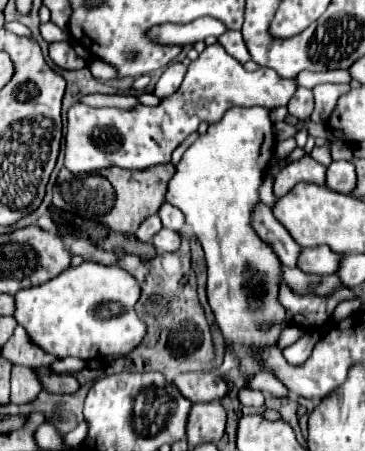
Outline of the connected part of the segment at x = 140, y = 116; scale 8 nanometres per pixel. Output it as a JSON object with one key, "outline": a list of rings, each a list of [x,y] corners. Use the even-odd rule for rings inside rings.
{"outline":[[[215,43],[205,47],[197,61],[189,63],[179,91],[171,97],[161,99],[161,103],[155,107],[135,105],[133,109],[95,109],[83,103],[75,103],[67,115],[69,129],[65,137],[65,167],[73,173],[91,173],[107,167],[147,169],[153,165],[169,163],[171,153],[187,135],[197,131],[201,121],[213,125],[223,117],[227,109],[235,105],[261,105],[275,109],[287,105],[295,91],[295,79],[281,79],[275,71],[269,71],[267,67],[249,73],[219,43]]]}

